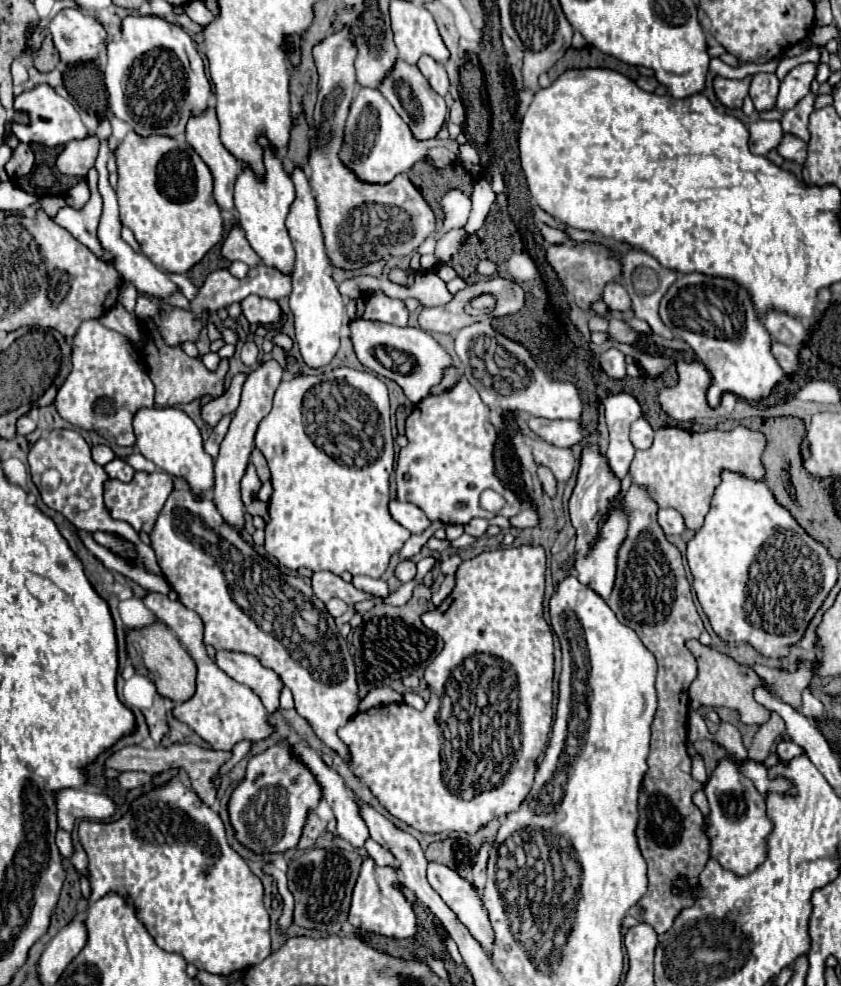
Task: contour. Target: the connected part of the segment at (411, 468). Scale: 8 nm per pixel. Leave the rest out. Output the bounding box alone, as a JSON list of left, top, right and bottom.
[396,376,522,524]

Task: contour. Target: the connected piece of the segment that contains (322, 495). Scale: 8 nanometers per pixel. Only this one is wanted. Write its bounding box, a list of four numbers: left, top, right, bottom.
[254,366,410,578]

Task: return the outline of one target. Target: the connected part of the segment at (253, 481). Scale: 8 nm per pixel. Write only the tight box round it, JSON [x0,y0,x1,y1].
[240,464,262,506]

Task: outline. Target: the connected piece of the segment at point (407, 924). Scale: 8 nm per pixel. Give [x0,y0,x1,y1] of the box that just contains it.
[348,858,418,940]

